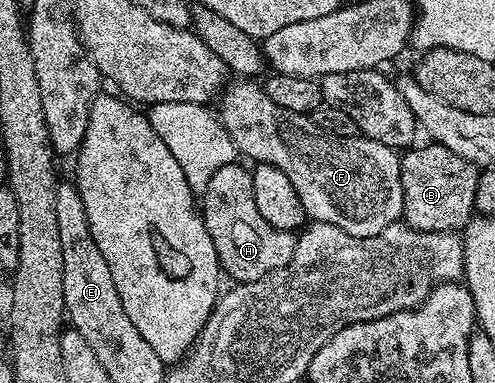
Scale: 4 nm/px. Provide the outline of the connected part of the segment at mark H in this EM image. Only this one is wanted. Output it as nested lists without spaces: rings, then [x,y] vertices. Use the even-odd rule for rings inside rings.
[[[239,161],[231,162],[210,176],[210,184],[206,184],[202,192],[202,213],[206,232],[210,232],[210,240],[214,240],[214,252],[220,261],[221,271],[243,284],[290,264],[296,240],[290,240],[293,231],[274,228],[262,220],[258,204],[254,204],[251,169],[240,165]]]

